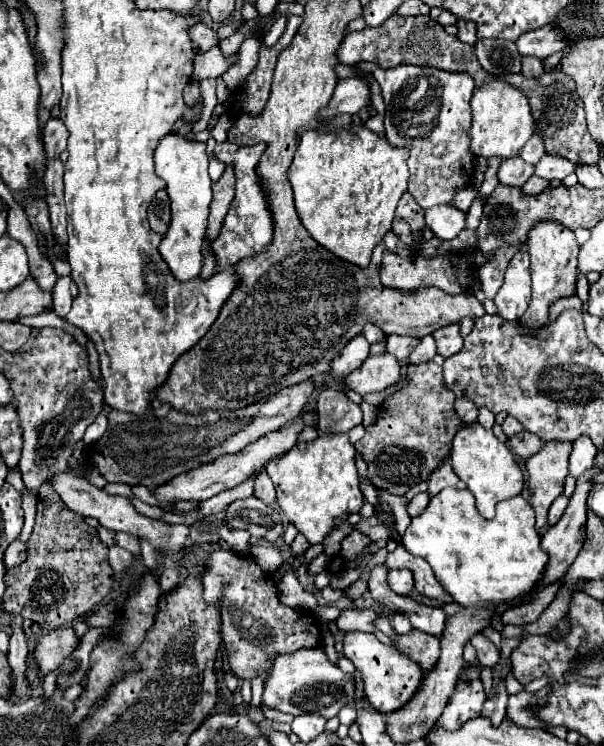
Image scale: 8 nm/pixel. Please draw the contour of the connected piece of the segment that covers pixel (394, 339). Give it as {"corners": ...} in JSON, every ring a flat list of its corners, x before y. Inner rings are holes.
{"corners":[[389,336,387,338,387,352,393,354,397,360,403,360,411,354,411,350,417,346,417,338,411,338,411,336]]}

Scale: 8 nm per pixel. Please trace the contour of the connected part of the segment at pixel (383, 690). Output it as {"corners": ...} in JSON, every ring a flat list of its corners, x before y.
{"corners":[[345,632,343,634,343,656,349,658,355,664,355,668,361,672,363,690,365,690,367,700,383,714,389,714,401,708,405,702,409,702,409,698,415,694,415,690,421,684,423,670,399,650,381,644,375,638,375,634]]}

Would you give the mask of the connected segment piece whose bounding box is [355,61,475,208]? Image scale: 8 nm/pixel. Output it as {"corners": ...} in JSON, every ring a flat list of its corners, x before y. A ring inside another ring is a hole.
{"corners":[[363,61,355,65,361,72,375,74,385,100,385,138,393,146,409,150,409,192,421,208,451,204,459,190,471,184,475,156,469,152,471,94,473,78,463,72,445,72,421,66,383,69]]}

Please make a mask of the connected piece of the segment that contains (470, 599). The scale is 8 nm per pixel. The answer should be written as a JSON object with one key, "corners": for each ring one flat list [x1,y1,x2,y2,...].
{"corners":[[443,488,437,496,433,496,427,508,419,516,411,518,411,524,401,538,403,548,407,548,413,556,421,556,429,562,437,582,443,586,447,594,451,594,453,602,461,606,487,606,487,608,523,598,535,588,547,564,547,554,543,554,539,542,541,536,535,530,535,512,523,496,499,502,495,518,485,520,475,508,473,494,469,490,455,488]]}

